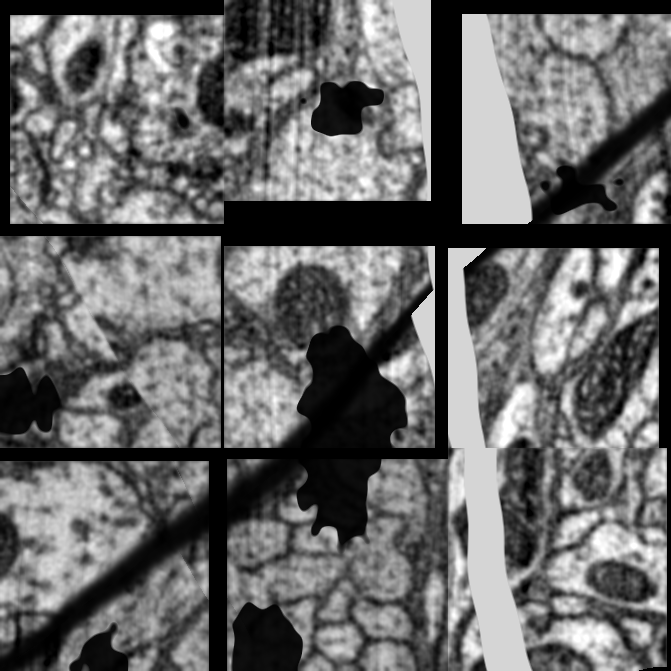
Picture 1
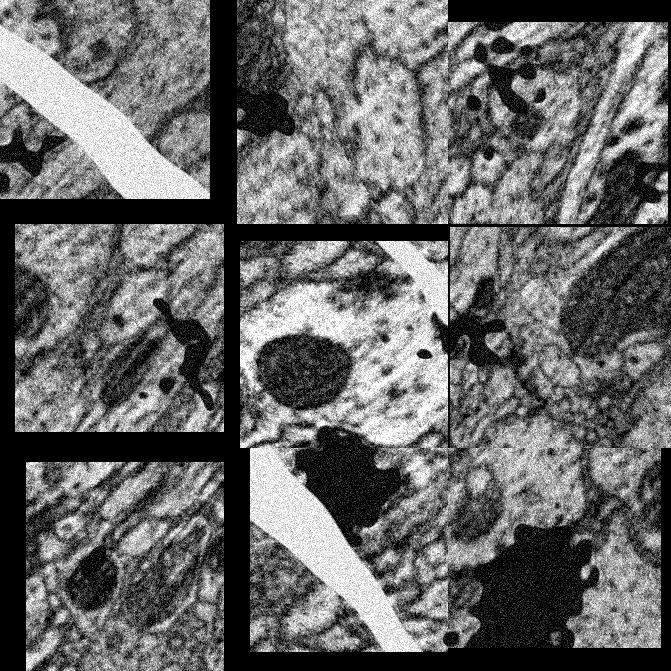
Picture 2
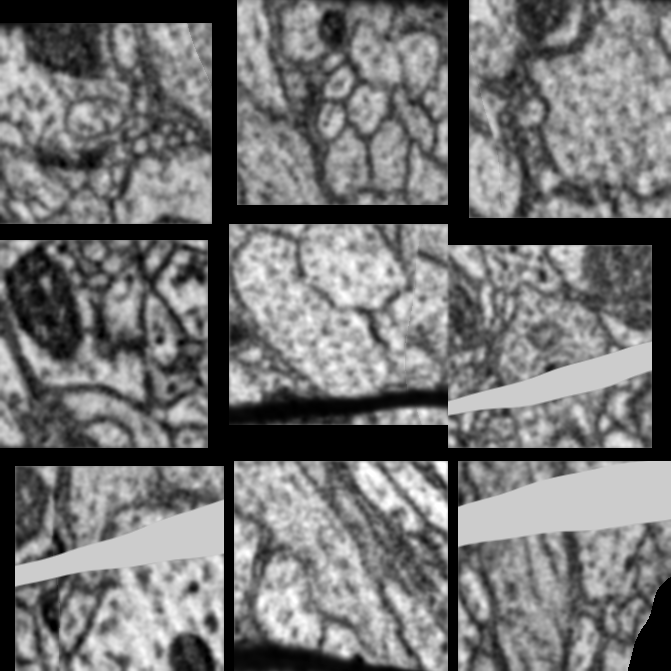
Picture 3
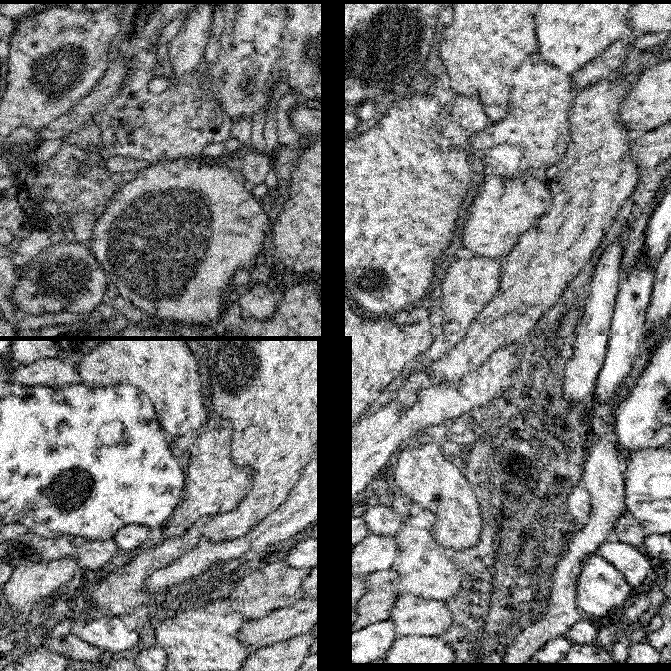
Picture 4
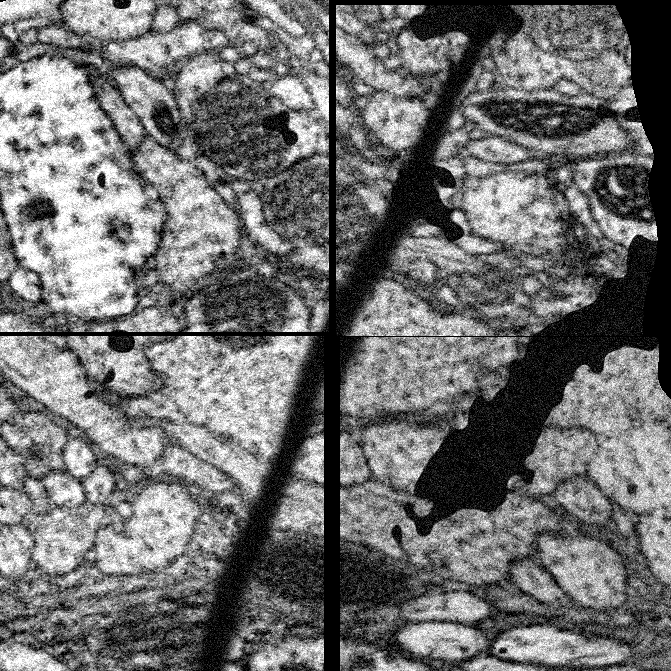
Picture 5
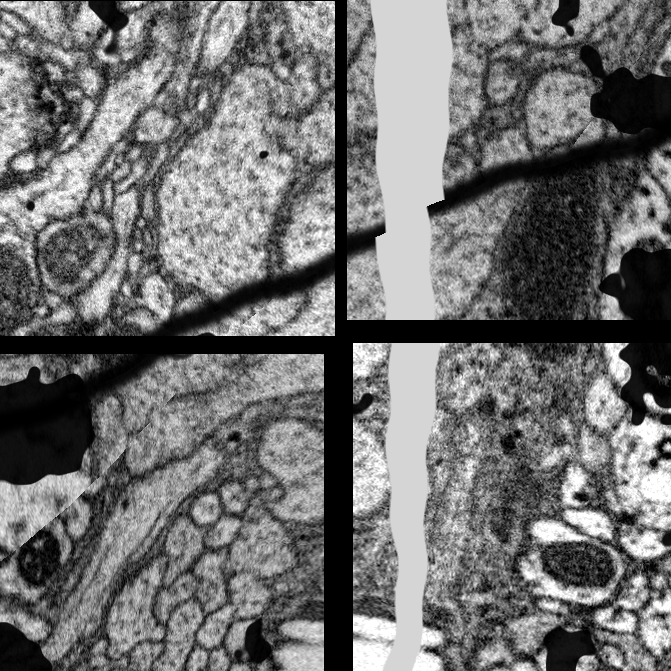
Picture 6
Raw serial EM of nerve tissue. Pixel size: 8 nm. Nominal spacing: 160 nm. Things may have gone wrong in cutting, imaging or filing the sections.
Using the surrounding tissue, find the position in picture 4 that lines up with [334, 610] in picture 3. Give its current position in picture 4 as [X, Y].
[529, 262]

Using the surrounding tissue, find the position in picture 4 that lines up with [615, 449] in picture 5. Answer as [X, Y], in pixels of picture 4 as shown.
[534, 34]

